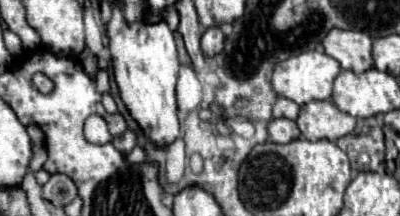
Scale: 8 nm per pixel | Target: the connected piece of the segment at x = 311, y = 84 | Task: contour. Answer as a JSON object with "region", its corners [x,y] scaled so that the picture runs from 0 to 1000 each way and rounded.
{"region":[[[778,231],[778,241],[753,241],[753,250],[738,250],[708,287],[698,287],[683,324],[683,417],[708,444],[708,454],[723,454],[733,472],[743,472],[748,491],[753,481],[768,481],[778,463],[823,463],[828,454],[828,426],[833,426],[833,380],[848,343],[853,306],[848,287],[838,287],[828,259],[818,259],[808,231]]]}

